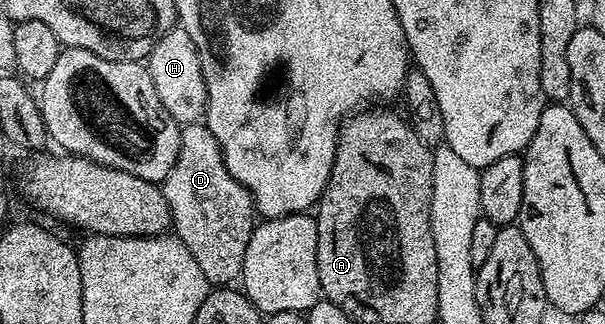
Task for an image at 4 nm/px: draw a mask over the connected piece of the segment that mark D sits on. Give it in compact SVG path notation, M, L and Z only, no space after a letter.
M204 123L182 128L177 162L165 176L163 188L173 213L172 232L195 255L210 286L232 286L241 276L243 255L255 224L255 206L253 196L227 171L219 143Z

